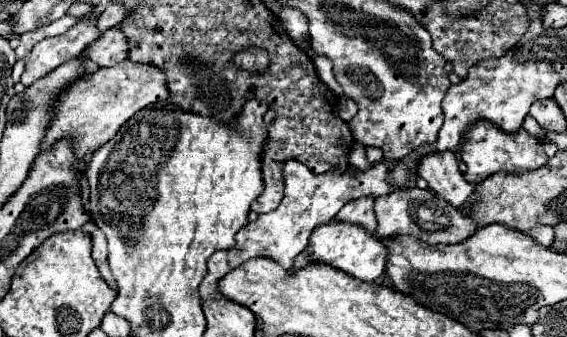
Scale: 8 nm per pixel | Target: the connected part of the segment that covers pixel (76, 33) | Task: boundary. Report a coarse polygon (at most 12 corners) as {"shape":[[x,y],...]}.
{"shape":[[97,20],[37,42],[21,82],[31,86],[99,38]]}

